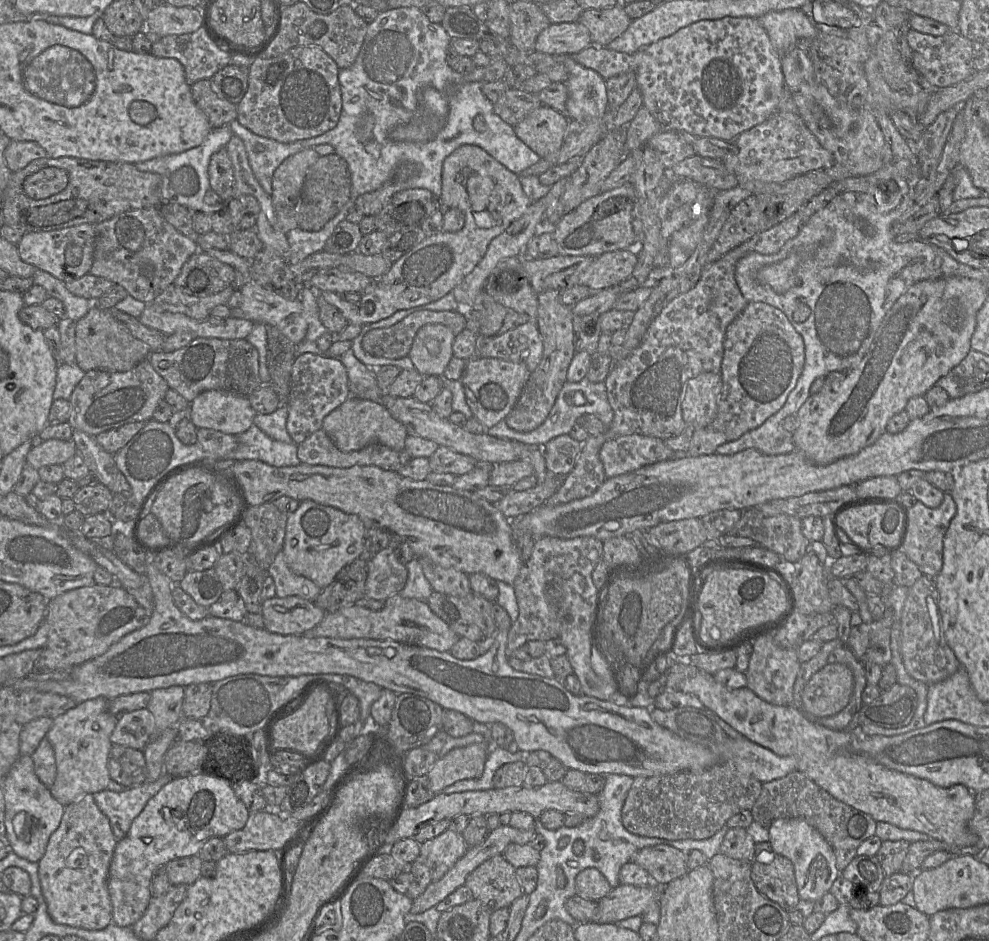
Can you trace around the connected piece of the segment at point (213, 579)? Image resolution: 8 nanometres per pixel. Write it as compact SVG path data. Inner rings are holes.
M214 567L203 571L187 571L178 585L205 608L215 603L224 591Z

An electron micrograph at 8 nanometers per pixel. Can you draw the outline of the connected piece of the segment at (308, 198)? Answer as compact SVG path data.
M335 153L319 156L305 175L298 213L298 228L307 232L321 230L349 201L350 191L351 174L346 161Z

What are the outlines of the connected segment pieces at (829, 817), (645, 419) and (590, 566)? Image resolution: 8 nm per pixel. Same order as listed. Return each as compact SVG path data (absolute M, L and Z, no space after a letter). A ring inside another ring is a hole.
M799 771L762 783L761 794L751 812L754 821L766 829L769 829L771 824L780 818L796 818L807 822L818 830L832 847L840 875L841 871L856 857L859 845L876 835L877 821L870 815L837 800Z
M833 185L826 187L780 224L757 234L707 265L689 291L669 302L650 323L641 344L628 357L614 362L605 379L608 400L614 412L611 426L606 432L589 436L582 443L573 470L564 477L559 489L545 504L554 506L585 498L603 484L607 477L599 453L605 442L631 434L666 440L686 431L682 401L687 382L701 373L721 373L726 330L748 304L735 280L737 262L753 252L777 253L836 194Z
M545 536L535 540L531 556L524 562L513 584L519 615L508 629L507 657L508 653L528 641L546 642L558 638L562 619L591 621L598 597L592 572L602 555L603 542L593 537L560 539ZM553 580L558 584L561 594L558 605L548 594Z

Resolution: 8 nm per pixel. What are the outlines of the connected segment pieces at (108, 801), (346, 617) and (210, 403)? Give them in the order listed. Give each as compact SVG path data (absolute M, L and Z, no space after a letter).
M165 773L153 782L133 785L122 792L105 789L93 794L97 806L109 818L117 842L128 834L134 819L143 811L147 802L173 779L172 775Z
M399 594L388 598L381 610L373 611L365 606L354 604L341 608L335 612L326 613L324 619L313 629L306 631L306 637L328 637L339 639L375 639L375 640L393 640L399 643L416 645L435 649L442 652L449 652L451 647L460 638L451 629L449 624L440 619L428 606L427 602L417 599L402 598Z
M207 390L189 403L191 422L197 428L239 435L250 428L257 414L249 398L223 390Z

